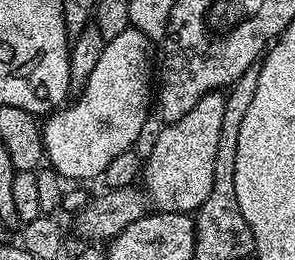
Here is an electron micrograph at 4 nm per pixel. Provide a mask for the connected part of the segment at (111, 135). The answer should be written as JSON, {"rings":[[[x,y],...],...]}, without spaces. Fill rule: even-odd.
{"rings":[[[127,27],[120,36],[108,40],[96,68],[90,73],[89,81],[78,94],[78,99],[71,107],[64,106],[52,112],[44,122],[43,149],[55,147],[55,159],[50,163],[52,170],[67,180],[100,178],[105,168],[114,157],[131,148],[139,137],[141,127],[149,116],[149,89],[153,87],[153,63],[149,61],[151,41],[141,30]]]}

